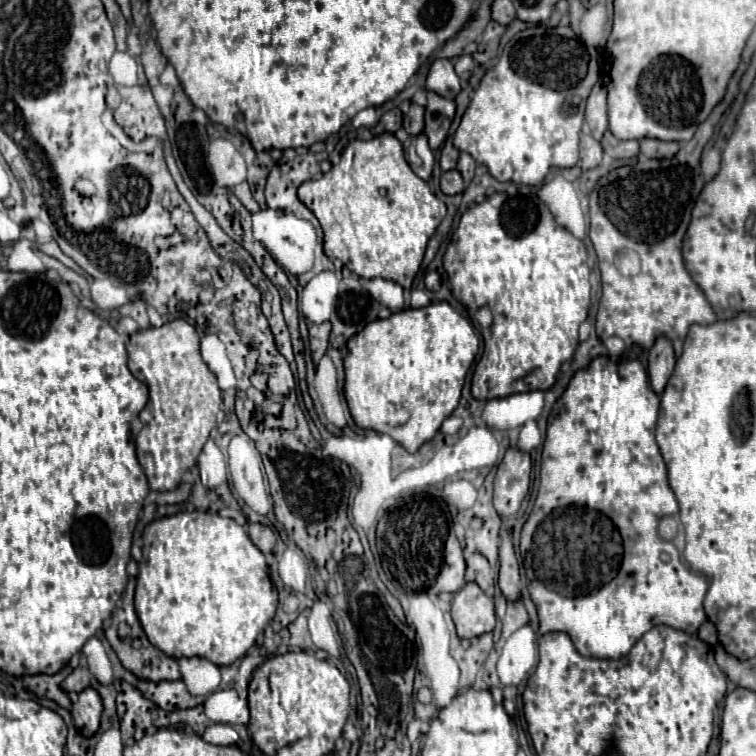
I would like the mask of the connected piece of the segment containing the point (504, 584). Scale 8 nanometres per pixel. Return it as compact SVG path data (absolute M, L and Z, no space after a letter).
M506 534L500 542L500 576L498 586L502 596L508 602L516 602L520 596L520 574L518 574L518 560L514 554L512 538Z

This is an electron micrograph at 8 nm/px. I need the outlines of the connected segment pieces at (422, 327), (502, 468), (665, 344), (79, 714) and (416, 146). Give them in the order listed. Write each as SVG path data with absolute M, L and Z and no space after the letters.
M432 302L416 310L400 310L390 318L370 322L360 334L348 340L348 354L344 358L344 394L354 422L360 428L370 428L388 434L408 452L416 452L440 430L440 424L458 406L466 372L470 370L478 348L480 338L474 332L471 321L456 312L448 302Z
M508 448L494 478L494 508L500 516L516 514L530 486L530 456Z
M658 336L648 352L648 376L654 392L662 392L676 364L672 342L666 336Z
M86 688L78 694L76 704L72 706L72 718L76 722L76 728L86 738L94 736L100 726L100 714L102 714L102 698L94 688Z
M418 134L418 136L410 138L408 142L404 142L404 152L406 152L406 160L408 160L410 168L422 180L428 180L434 170L434 154L428 146L426 134Z

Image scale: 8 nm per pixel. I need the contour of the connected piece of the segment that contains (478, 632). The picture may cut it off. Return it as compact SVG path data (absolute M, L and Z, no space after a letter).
M466 584L452 600L452 620L460 638L472 640L494 630L494 602L478 584Z

